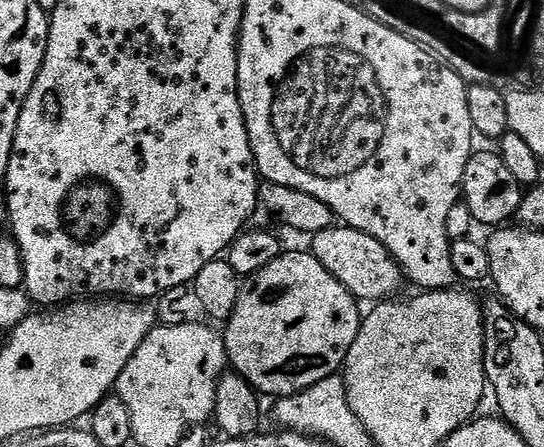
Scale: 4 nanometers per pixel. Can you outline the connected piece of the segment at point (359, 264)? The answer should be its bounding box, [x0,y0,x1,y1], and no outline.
[308,227,404,303]

